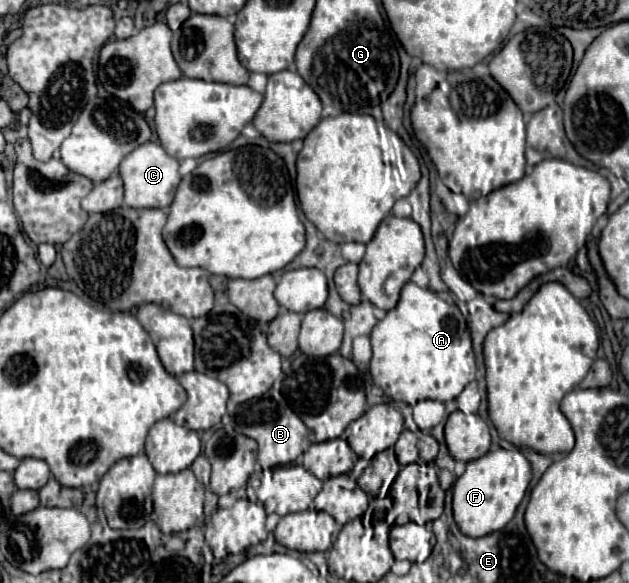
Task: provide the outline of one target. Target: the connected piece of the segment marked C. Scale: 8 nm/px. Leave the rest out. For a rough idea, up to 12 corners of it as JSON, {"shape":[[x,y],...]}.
{"shape":[[157,142],[121,160],[125,204],[167,208],[179,162]]}

